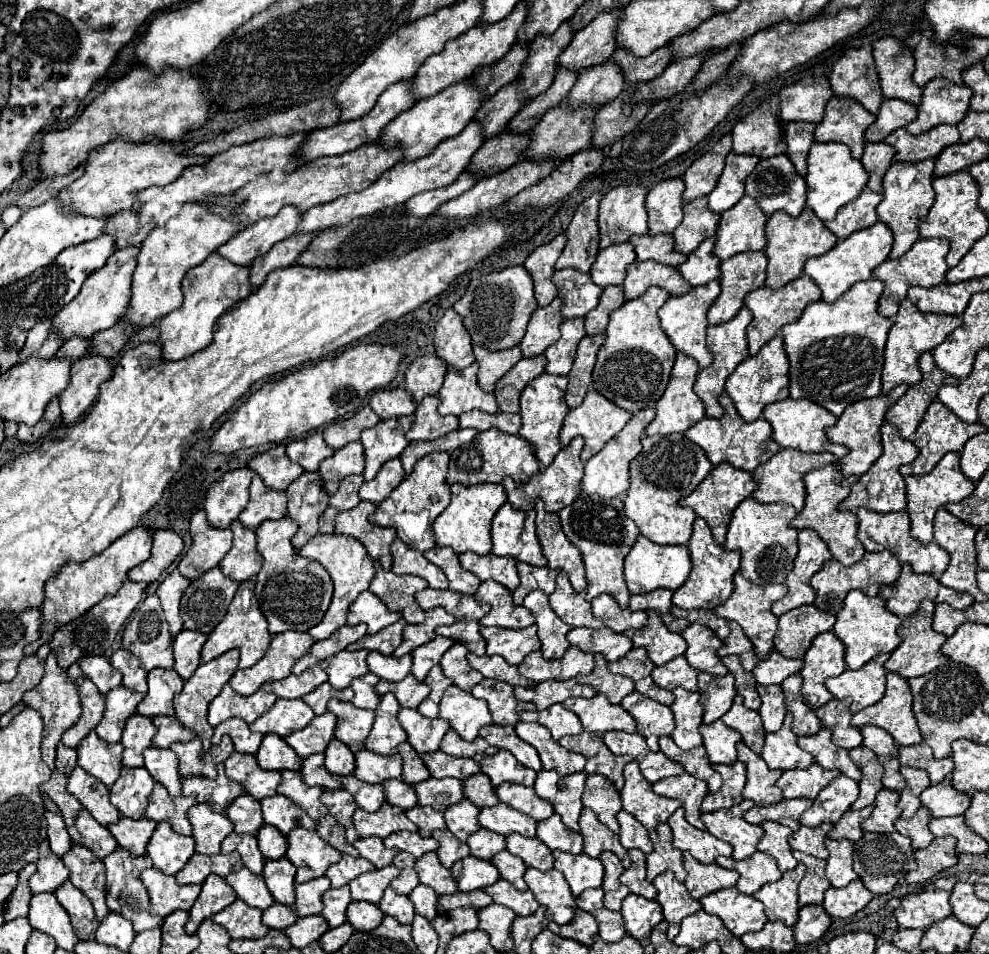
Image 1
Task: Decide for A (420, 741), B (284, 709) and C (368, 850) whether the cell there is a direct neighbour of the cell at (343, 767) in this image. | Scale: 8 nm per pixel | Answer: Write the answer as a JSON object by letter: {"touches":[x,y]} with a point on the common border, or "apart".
{"A":"apart","B":"apart","C":"apart"}

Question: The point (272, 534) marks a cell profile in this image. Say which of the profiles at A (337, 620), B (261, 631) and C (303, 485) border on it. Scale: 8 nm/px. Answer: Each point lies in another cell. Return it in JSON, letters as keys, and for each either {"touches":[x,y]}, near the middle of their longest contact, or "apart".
{"A":{"touches":[331,581]},"B":{"touches":[267,622]},"C":{"touches":[296,531]}}

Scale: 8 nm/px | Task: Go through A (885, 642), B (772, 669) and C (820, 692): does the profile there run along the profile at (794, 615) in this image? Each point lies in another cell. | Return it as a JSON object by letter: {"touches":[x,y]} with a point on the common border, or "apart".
{"A":{"touches":[834,621]},"B":{"touches":[787,656]},"C":{"touches":[814,638]}}

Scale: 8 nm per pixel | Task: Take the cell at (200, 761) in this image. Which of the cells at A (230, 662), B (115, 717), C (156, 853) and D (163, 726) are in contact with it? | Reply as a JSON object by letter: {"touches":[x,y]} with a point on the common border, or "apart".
{"A":{"touches":[201,745]},"B":"apart","C":"apart","D":{"touches":[182,741]}}

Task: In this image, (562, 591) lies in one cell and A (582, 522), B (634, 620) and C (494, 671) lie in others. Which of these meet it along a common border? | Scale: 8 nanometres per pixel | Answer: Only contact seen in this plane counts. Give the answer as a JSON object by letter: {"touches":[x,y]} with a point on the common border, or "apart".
{"A":{"touches":[586,597]},"B":{"touches":[594,614]},"C":"apart"}

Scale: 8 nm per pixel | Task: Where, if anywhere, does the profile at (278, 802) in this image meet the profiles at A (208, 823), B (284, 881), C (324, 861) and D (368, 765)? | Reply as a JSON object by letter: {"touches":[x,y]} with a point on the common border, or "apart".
{"A":"apart","B":"apart","C":{"touches":[300,826]},"D":"apart"}

